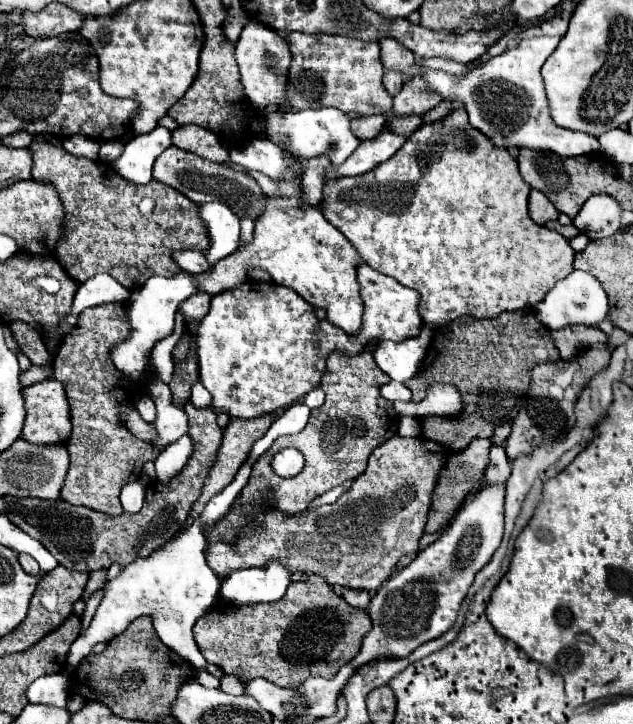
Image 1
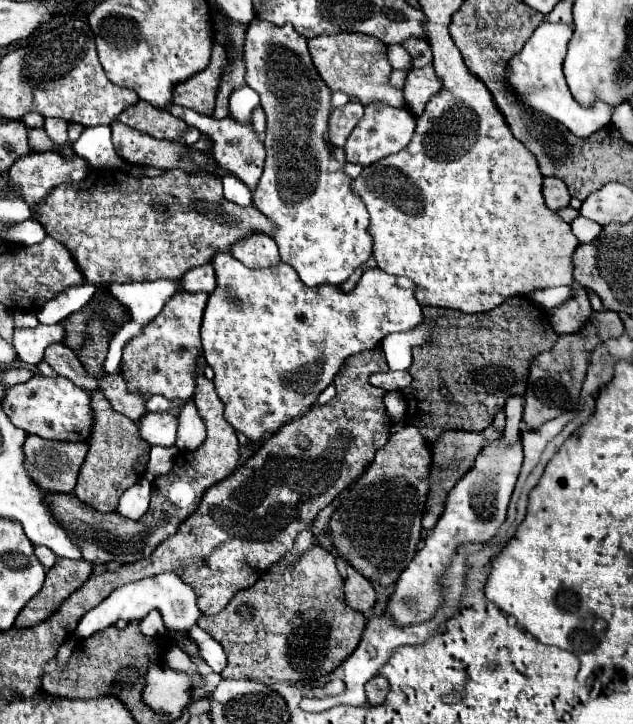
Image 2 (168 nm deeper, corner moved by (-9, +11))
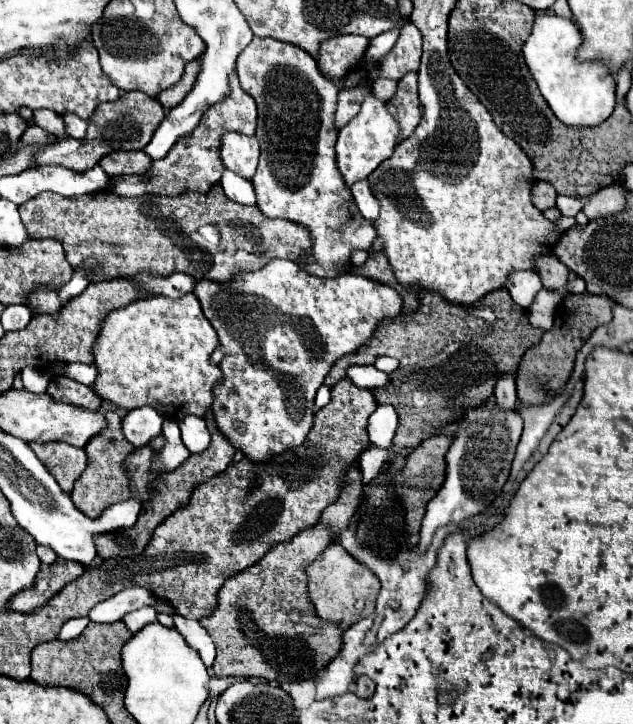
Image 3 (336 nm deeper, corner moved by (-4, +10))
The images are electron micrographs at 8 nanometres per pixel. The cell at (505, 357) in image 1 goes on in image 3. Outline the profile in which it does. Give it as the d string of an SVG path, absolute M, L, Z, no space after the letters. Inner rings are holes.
M506 288L488 292L482 300L468 306L446 302L442 294L432 290L422 290L420 296L430 296L430 304L414 314L382 320L366 346L338 358L324 380L332 388L344 378L352 362L372 362L378 354L394 356L400 362L398 370L390 374L386 386L374 388L372 394L378 404L390 404L398 414L394 436L398 450L412 450L440 426L456 422L466 406L488 402L498 378L506 372L516 372L522 354L538 344L544 334L526 322L526 310L510 298Z

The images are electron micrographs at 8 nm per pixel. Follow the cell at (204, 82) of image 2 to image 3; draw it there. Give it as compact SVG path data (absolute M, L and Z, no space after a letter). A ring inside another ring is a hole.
M192 60L192 62L186 66L186 70L184 70L180 82L174 84L174 86L170 86L170 88L166 88L164 92L160 92L160 94L156 96L156 100L158 100L166 110L178 106L178 104L184 100L184 96L192 90L196 76L198 76L198 62Z

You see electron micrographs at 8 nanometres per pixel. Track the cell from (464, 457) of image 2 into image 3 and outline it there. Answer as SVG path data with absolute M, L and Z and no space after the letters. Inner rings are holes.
M432 436L426 442L422 442L418 448L414 448L408 456L406 456L406 464L404 468L392 478L390 486L394 488L394 494L398 494L396 498L402 500L402 506L406 510L406 530L410 534L418 534L420 532L420 522L424 518L426 512L426 504L436 496L438 488L444 482L444 474L446 474L446 462L444 462L444 454L450 446L452 438L450 436Z

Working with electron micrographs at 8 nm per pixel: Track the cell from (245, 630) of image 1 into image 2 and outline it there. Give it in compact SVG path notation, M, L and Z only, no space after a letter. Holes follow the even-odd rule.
M323 547L311 549L295 569L283 569L283 565L273 565L263 577L249 589L235 593L235 597L217 615L203 615L199 627L209 633L227 653L227 667L223 669L223 679L249 679L265 685L285 683L285 681L305 681L319 679L333 673L359 645L361 635L367 627L367 617L347 605L343 595L343 579L337 573L335 557Z

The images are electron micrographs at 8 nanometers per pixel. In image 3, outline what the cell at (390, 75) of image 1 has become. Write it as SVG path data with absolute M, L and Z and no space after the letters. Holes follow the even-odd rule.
M378 78L372 84L372 92L378 100L390 100L396 94L396 82L388 80L388 78Z

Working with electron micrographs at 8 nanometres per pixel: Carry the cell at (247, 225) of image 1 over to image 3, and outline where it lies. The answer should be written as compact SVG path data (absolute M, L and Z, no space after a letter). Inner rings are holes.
M226 134L222 138L220 146L222 162L228 170L252 178L258 166L258 156L260 156L260 146L256 136L244 136L244 134Z

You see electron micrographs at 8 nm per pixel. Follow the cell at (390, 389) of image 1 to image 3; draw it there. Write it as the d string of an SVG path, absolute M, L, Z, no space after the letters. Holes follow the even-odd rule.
M350 366L346 370L346 376L358 386L358 388L378 388L388 382L388 374L376 370L374 366Z

